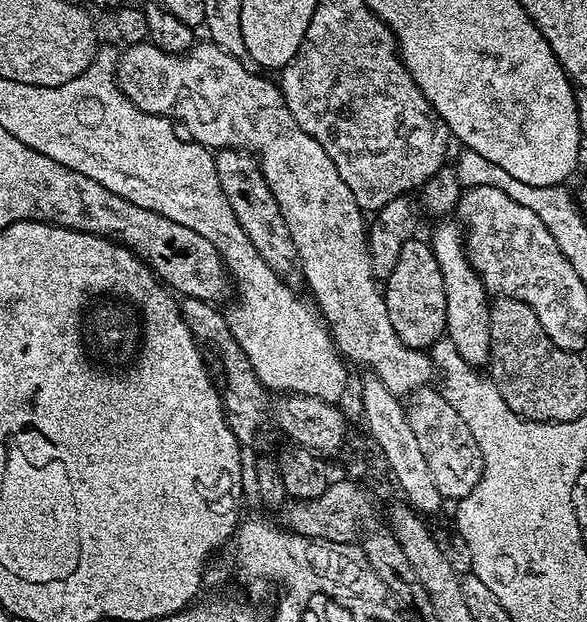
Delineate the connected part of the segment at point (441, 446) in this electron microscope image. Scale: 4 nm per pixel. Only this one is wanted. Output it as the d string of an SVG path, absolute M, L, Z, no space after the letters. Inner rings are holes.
M427 386L410 393L405 410L412 434L416 434L416 442L424 454L424 462L428 462L428 474L432 474L432 482L436 482L436 490L451 502L472 494L482 477L484 458L480 446L476 446L472 438L472 430L464 423L464 418L456 414L452 402L448 402L437 387Z

